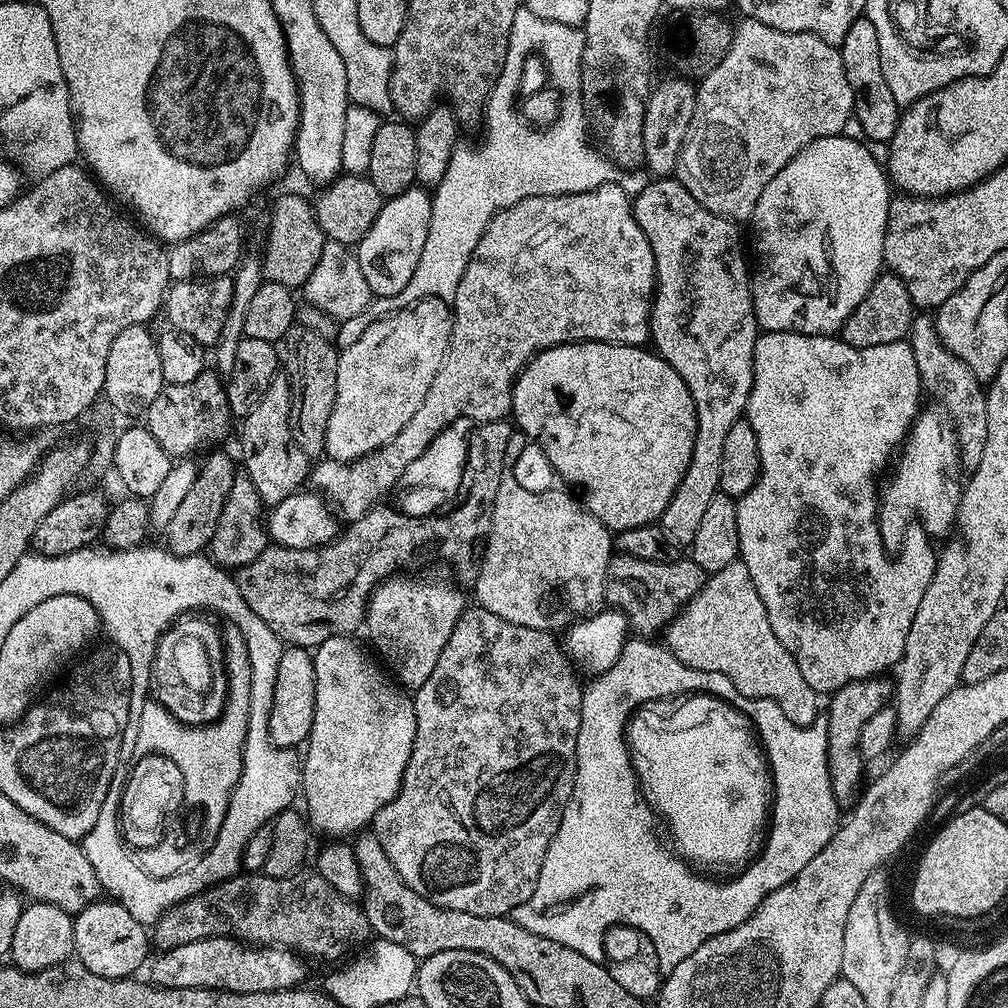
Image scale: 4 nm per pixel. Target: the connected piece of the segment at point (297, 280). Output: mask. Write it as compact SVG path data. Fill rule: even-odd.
M280 196L268 216L268 237L264 240L262 276L293 290L303 289L322 254L326 237L316 221L316 210L300 196Z

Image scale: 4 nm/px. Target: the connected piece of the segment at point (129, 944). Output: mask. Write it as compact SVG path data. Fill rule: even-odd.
M111 898L98 899L92 904L87 904L81 912L75 913L72 925L72 950L75 959L80 960L86 970L94 970L94 974L102 978L127 980L135 977L140 967L140 971L145 967L149 959L150 932L142 922L138 922L138 918L133 918L128 913L126 906Z

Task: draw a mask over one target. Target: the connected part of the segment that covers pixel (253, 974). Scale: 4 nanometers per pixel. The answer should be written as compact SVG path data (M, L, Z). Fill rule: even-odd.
M211 936L198 942L186 942L182 946L165 948L159 955L146 968L147 979L157 988L206 986L206 990L255 994L258 990L282 990L303 985L304 975L308 972L307 966L309 967L288 948L249 946L228 936Z

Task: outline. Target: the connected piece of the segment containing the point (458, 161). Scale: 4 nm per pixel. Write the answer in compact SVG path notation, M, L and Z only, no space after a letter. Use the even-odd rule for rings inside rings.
M523 6L514 14L514 26L510 26L510 46L506 50L506 62L498 74L492 93L488 95L488 102L484 105L482 113L484 141L477 148L471 148L470 145L460 142L452 151L450 166L446 166L446 174L442 182L438 182L438 186L431 193L430 234L426 234L422 258L418 258L413 277L410 278L405 289L400 290L397 295L372 297L360 314L341 321L334 339L339 349L358 342L363 331L376 320L408 308L428 296L442 298L450 304L456 297L458 283L474 254L474 246L478 246L478 238L482 238L486 226L497 216L500 209L514 206L531 196L561 196L594 190L617 179L616 165L595 143L592 145L588 141L590 128L584 125L586 105L582 93L572 94L572 98L568 100L566 112L570 114L564 112L562 118L570 120L570 126L556 128L556 130L562 130L562 136L554 138L554 134L550 134L552 138L550 142L544 142L546 146L538 146L536 140L532 144L528 142L528 146L534 148L536 160L534 164L522 164L524 162L522 140L520 140L522 128L516 128L516 110L510 100L510 82L516 82L518 68L522 68L522 78L524 78L524 72L528 72L532 66L546 66L546 70L542 70L542 76L526 76L526 86L530 88L532 98L544 92L552 92L552 94L558 92L560 86L552 74L552 66L542 62L540 57L544 54L544 46L540 46L540 38L550 36L550 26L546 26L547 21L546 18L538 18L538 14ZM558 144L560 144L560 150L566 150L566 146L570 146L570 160L564 160L566 158L564 152L560 152L558 156Z

